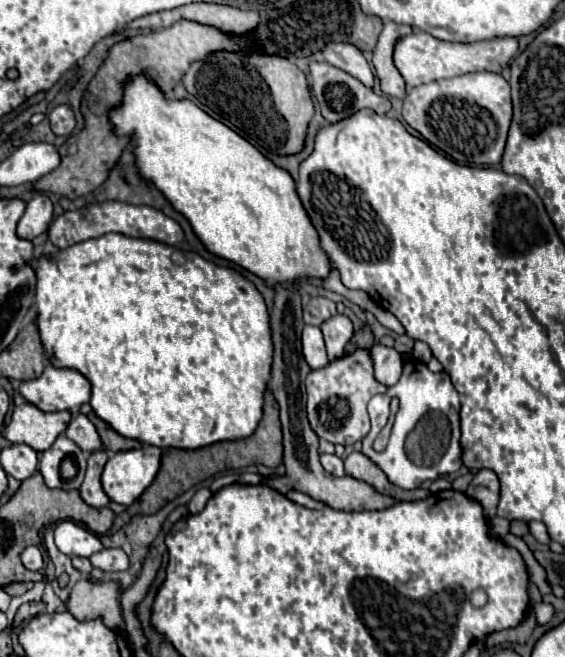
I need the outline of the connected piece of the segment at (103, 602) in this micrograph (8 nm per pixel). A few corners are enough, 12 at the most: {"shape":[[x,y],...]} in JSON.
{"shape":[[81,578],[65,606],[81,622],[103,618],[109,628],[125,622],[117,582]]}

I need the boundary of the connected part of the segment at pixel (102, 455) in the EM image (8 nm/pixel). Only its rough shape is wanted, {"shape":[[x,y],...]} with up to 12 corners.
{"shape":[[107,452],[89,456],[81,498],[93,508],[109,506],[101,488]]}

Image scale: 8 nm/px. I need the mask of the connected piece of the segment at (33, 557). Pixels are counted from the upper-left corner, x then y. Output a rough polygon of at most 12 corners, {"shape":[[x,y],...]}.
{"shape":[[29,546],[21,560],[27,570],[43,568],[43,552]]}

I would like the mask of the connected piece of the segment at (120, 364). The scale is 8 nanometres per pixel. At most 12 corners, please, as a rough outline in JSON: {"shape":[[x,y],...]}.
{"shape":[[105,234],[31,260],[43,350],[159,448],[247,438],[263,296]]}

